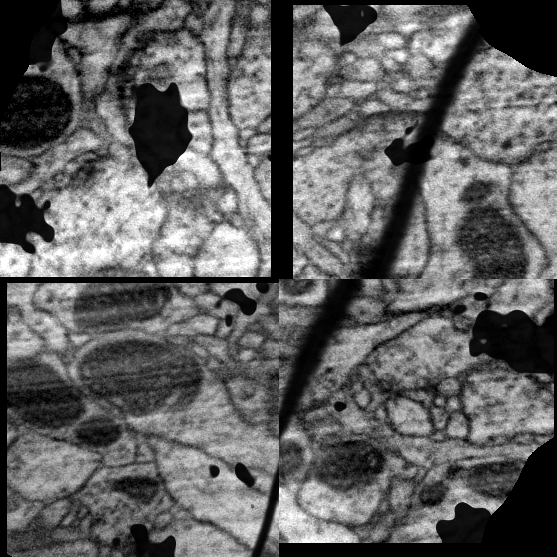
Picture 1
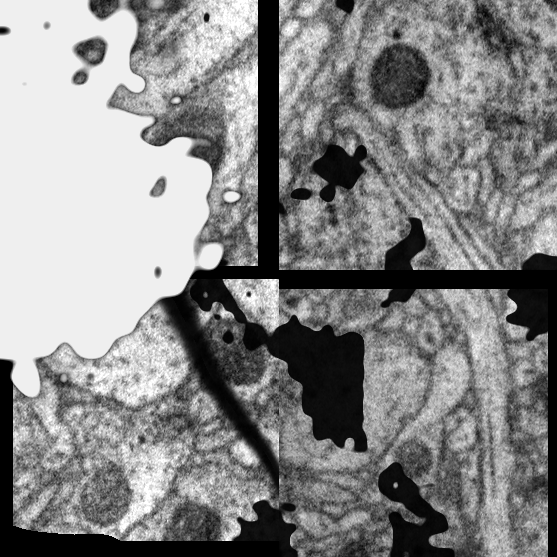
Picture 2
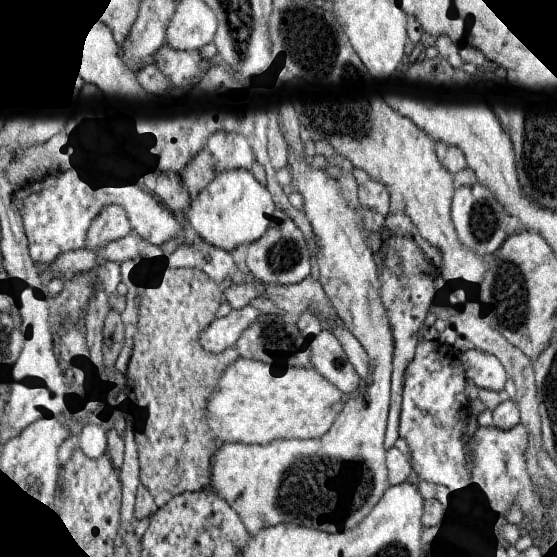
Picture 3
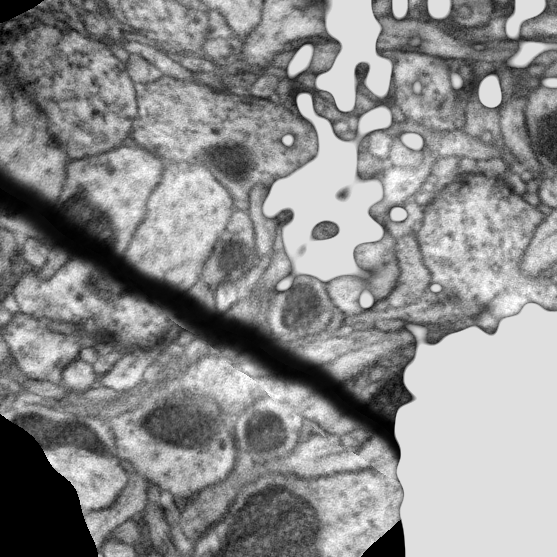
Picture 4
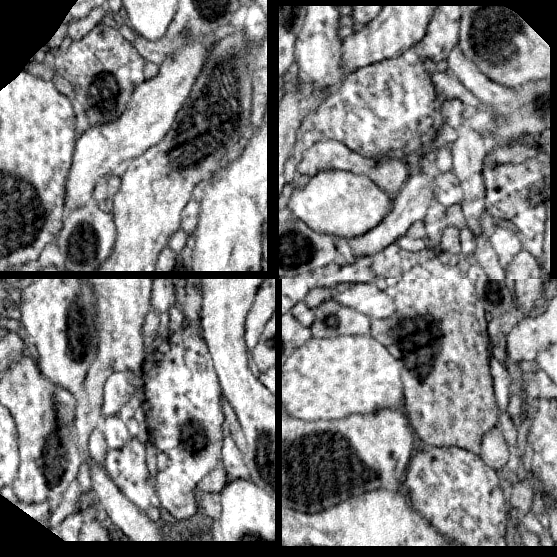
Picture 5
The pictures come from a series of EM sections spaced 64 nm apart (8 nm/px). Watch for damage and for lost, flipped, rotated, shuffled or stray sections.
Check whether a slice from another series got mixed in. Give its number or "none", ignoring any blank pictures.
2

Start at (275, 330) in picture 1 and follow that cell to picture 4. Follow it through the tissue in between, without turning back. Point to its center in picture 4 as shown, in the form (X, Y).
(475, 230)

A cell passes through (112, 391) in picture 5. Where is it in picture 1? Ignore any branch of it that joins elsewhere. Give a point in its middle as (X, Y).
(409, 415)

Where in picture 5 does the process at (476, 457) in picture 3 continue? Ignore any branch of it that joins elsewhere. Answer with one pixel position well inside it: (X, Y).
(128, 468)

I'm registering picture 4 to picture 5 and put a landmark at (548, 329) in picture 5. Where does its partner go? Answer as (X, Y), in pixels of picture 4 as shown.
(277, 37)

